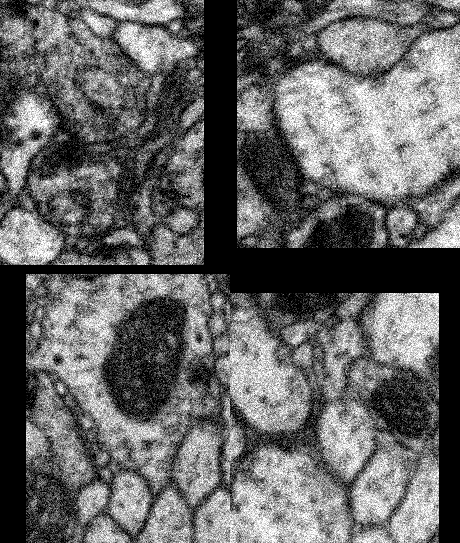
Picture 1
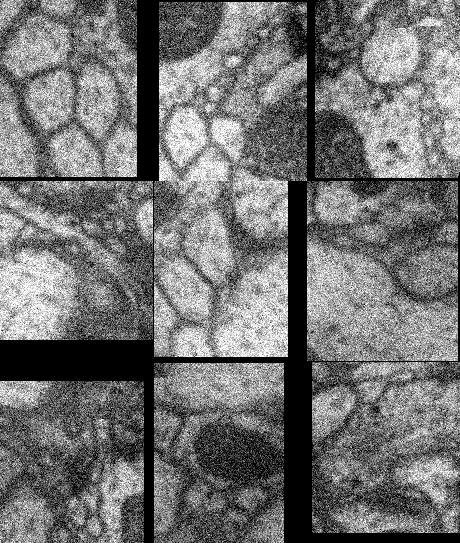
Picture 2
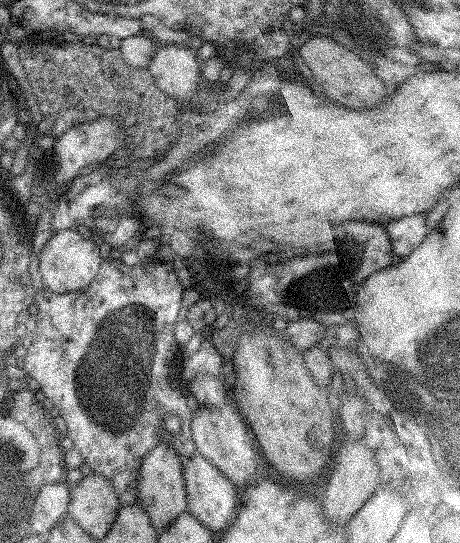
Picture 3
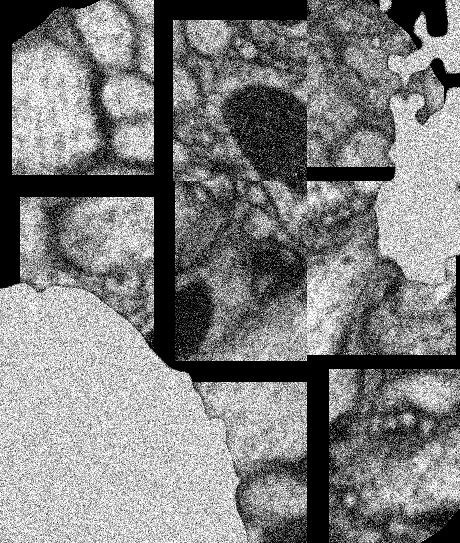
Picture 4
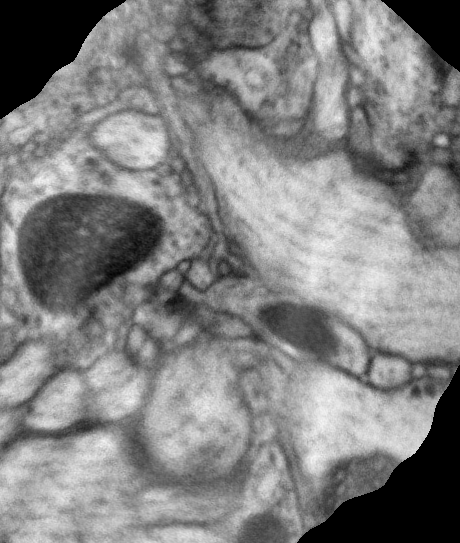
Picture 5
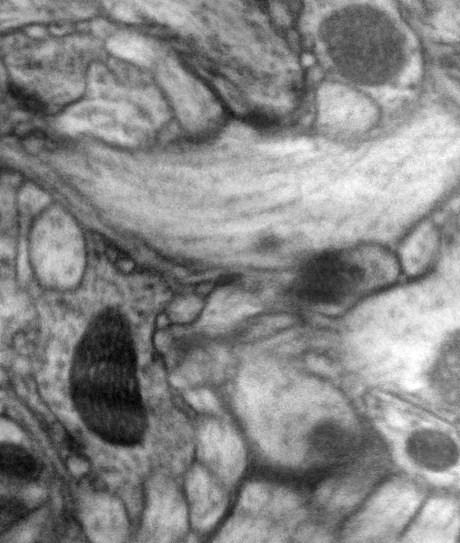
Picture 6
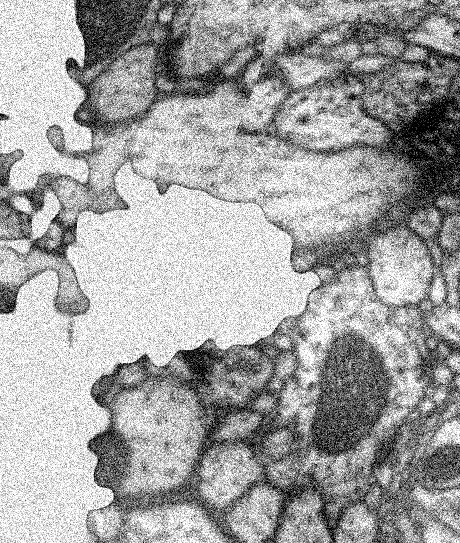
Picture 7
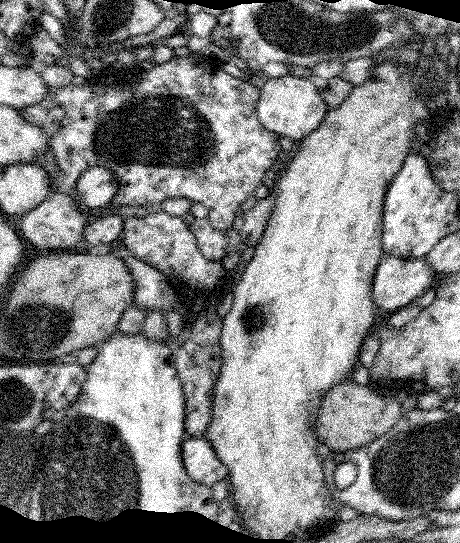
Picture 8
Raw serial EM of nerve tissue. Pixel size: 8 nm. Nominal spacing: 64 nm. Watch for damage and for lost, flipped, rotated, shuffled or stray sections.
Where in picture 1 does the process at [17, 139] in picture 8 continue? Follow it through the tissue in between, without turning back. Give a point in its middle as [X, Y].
[197, 468]

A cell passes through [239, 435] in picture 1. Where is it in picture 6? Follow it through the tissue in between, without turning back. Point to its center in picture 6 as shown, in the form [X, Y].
[221, 447]

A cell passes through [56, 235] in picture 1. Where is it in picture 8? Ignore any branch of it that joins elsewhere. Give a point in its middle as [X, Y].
[290, 106]

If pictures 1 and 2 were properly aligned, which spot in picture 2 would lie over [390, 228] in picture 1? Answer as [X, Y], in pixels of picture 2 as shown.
[178, 431]

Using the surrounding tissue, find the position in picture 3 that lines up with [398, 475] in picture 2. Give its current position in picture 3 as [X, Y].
[103, 145]

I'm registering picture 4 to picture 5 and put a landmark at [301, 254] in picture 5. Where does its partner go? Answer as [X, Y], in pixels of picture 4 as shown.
[270, 356]

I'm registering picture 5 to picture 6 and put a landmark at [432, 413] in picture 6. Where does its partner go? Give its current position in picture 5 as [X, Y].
[299, 506]

